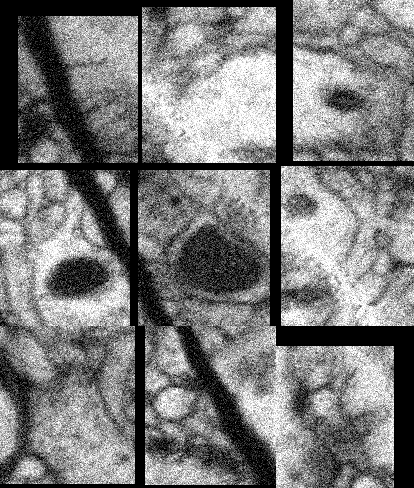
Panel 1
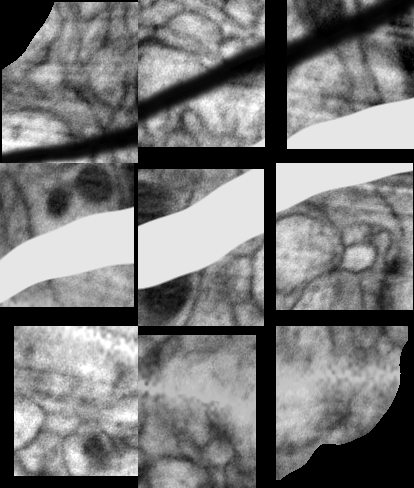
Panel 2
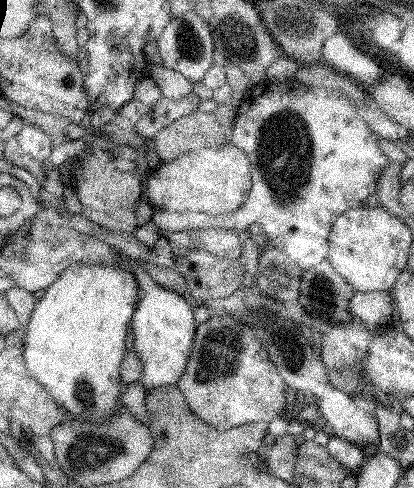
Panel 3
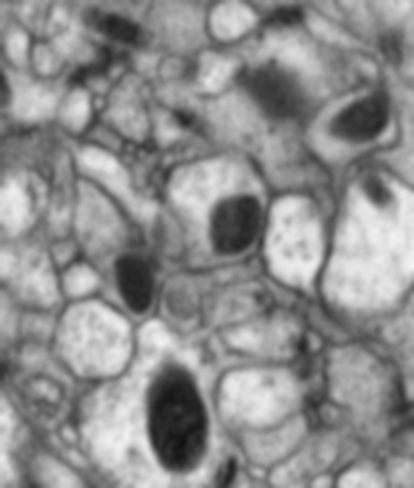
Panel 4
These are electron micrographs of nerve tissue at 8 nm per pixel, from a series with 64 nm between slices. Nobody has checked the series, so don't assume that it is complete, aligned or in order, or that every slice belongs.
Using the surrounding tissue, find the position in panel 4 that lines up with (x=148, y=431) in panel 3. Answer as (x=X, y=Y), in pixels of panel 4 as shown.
(x=302, y=146)

